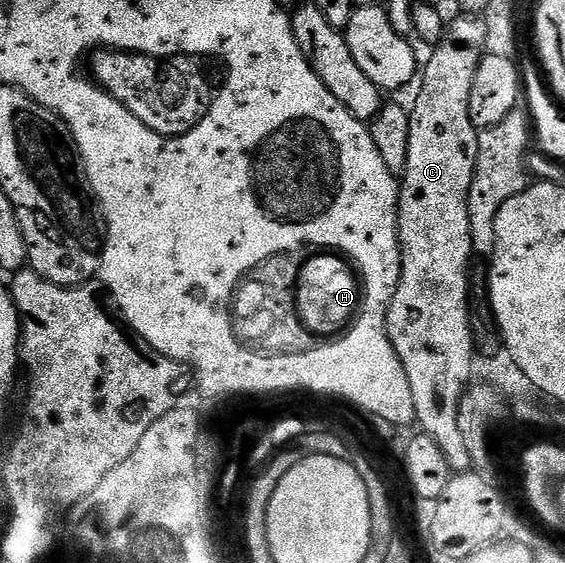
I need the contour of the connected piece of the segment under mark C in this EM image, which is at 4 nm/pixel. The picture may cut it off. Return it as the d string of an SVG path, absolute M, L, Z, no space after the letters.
M448 32L434 46L435 54L427 61L427 66L422 66L421 80L418 82L419 94L415 97L415 106L410 106L409 112L411 122L409 123L409 155L407 156L407 166L401 175L399 186L399 248L403 251L403 270L399 276L398 285L394 286L392 295L389 297L387 310L387 335L391 338L397 355L405 367L406 378L409 379L410 390L413 394L415 418L420 430L429 434L441 447L447 461L454 472L468 472L471 466L471 459L466 448L465 440L458 427L458 406L460 405L461 394L464 392L465 383L470 377L470 363L476 360L475 341L471 338L471 317L467 314L467 264L473 258L471 247L471 224L469 223L469 191L475 178L475 160L479 154L479 134L480 130L473 125L473 120L469 115L470 91L475 83L475 72L478 69L481 58L481 49L475 46L463 33Z

